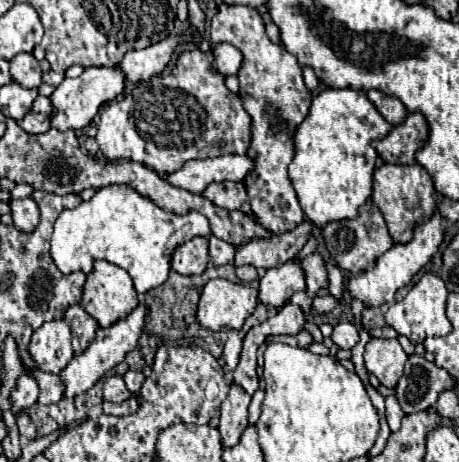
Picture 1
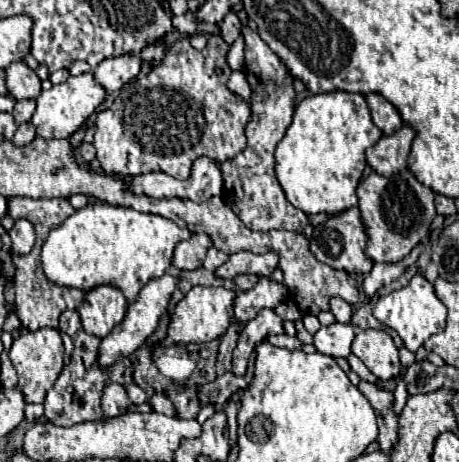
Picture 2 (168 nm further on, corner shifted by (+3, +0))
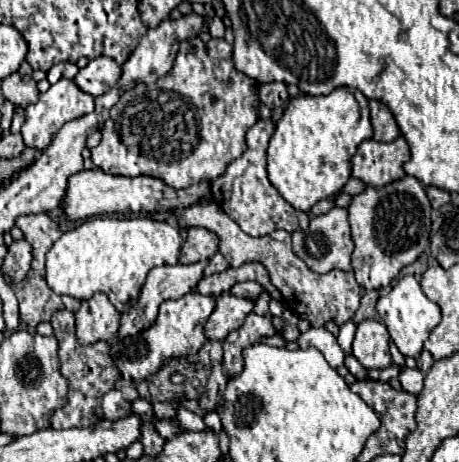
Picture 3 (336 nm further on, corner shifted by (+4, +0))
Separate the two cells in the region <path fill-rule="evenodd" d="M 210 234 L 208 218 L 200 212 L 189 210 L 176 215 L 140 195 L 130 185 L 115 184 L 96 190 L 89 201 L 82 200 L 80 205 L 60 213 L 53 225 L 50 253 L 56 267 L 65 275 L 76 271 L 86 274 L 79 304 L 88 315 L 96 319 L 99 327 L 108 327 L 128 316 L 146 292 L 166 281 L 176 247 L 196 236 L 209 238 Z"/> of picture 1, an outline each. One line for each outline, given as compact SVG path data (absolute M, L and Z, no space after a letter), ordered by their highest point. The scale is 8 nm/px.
M115 184L96 190L89 201L66 209L53 225L50 253L65 275L82 271L90 273L94 262L102 259L128 271L139 298L166 281L174 250L193 237L211 234L208 218L189 210L182 215L166 211L148 197L126 184Z
M97 259L92 271L86 274L81 298L79 304L88 315L96 319L99 327L108 327L119 319L124 319L140 303L139 293L128 271L102 259Z

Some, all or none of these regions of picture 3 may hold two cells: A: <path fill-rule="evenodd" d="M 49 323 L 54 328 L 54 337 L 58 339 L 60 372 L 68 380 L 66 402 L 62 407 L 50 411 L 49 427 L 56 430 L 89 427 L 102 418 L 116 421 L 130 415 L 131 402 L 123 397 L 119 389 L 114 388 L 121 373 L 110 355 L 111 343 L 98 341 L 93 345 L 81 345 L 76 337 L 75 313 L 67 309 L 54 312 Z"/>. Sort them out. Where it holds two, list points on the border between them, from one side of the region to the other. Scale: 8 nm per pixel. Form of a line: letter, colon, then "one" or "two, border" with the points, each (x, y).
A: two, border (113, 388), (101, 398), (100, 405), (103, 417)

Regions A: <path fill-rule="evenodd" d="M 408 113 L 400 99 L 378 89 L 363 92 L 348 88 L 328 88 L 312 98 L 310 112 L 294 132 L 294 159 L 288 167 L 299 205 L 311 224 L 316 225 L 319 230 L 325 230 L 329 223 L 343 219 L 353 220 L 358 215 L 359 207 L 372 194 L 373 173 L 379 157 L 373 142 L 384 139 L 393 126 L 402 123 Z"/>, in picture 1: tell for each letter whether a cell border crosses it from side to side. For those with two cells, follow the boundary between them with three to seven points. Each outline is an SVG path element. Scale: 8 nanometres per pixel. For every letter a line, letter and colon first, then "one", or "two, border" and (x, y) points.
A: two, border (367, 92), (366, 95), (369, 101), (392, 126)

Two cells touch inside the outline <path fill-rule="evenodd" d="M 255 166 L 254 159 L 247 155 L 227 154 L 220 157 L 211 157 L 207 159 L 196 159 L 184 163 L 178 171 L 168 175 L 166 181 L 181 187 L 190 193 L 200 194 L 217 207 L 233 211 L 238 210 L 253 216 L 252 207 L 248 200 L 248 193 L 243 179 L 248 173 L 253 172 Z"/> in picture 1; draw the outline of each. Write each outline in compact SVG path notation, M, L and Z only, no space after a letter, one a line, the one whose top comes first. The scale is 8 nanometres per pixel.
M248 154L190 160L178 171L168 175L166 181L190 193L200 194L210 183L243 181L248 173L253 172L254 166L255 161Z
M221 181L210 183L200 196L205 197L217 207L233 211L238 210L253 216L248 193L243 181Z

